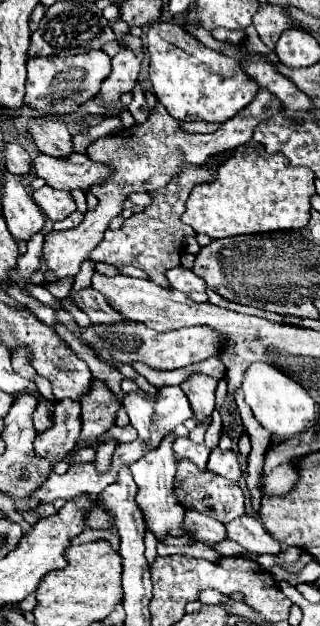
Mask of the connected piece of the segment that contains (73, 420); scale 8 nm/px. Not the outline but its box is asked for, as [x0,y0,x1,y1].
[34,399,81,465]

